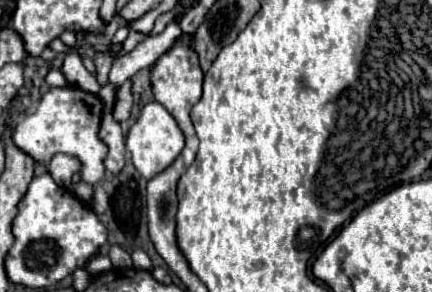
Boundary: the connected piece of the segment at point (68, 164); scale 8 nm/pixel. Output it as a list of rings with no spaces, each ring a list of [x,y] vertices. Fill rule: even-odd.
[[[57,154],[57,156],[51,160],[51,164],[49,164],[49,174],[53,176],[53,180],[55,180],[59,186],[69,188],[71,176],[73,176],[75,172],[79,172],[79,168],[81,168],[81,164],[79,164],[77,158],[65,156],[65,154]]]

